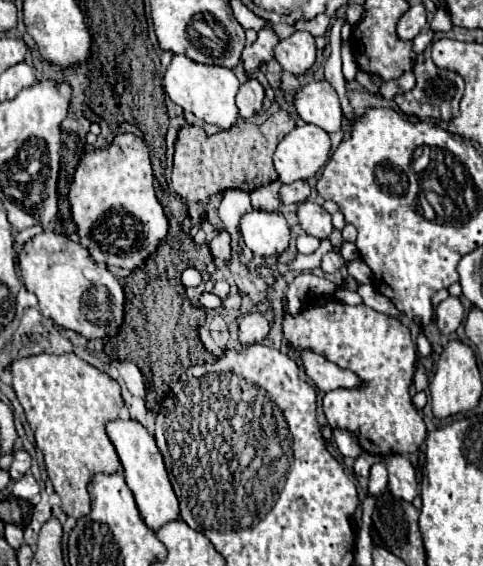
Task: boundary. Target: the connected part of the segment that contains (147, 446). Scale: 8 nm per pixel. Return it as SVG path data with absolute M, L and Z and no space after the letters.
M114 419L106 425L106 433L108 433L118 457L120 457L120 463L124 467L126 485L134 493L134 499L136 499L136 505L140 509L140 515L142 515L144 523L150 529L158 531L168 521L178 519L178 515L180 515L178 499L176 499L174 489L170 485L162 453L158 451L156 441L148 433L148 429L142 423L138 423L136 419Z

